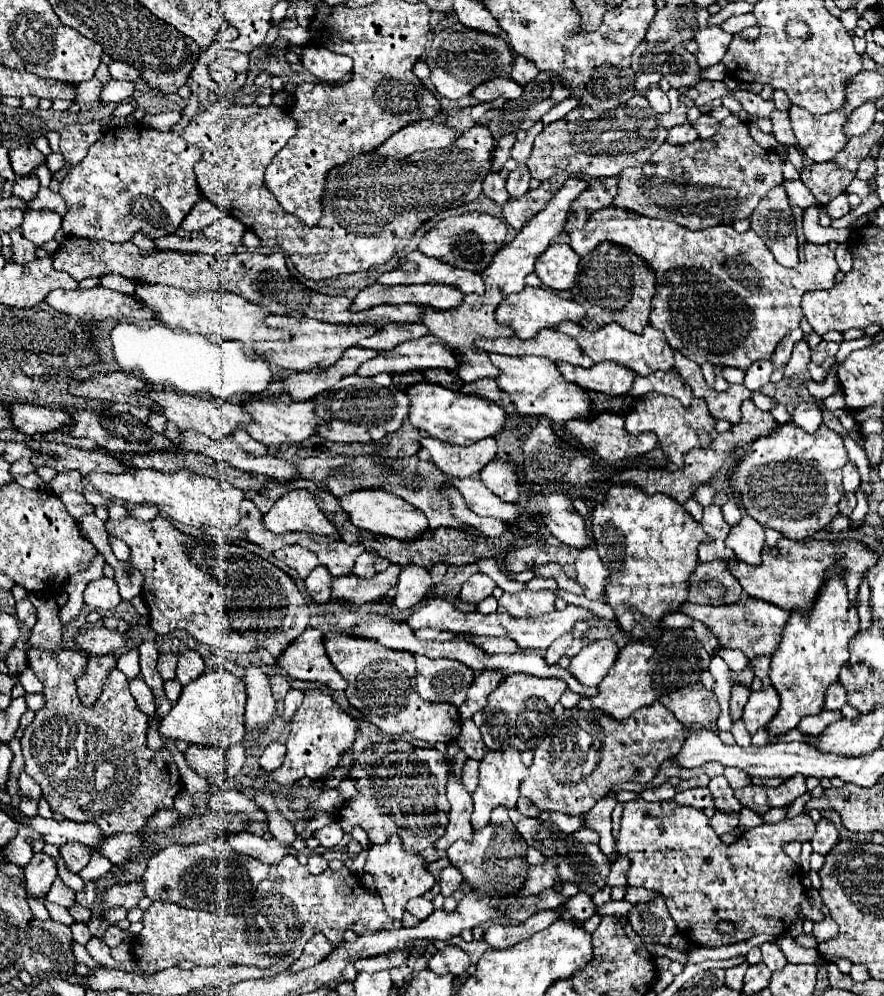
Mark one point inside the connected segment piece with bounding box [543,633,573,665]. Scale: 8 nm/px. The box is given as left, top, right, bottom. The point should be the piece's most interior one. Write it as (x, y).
(557, 650)

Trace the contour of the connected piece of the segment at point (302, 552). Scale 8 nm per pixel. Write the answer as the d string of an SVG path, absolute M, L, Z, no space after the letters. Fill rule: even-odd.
M287 545L283 549L277 549L273 553L277 559L281 559L289 569L297 571L297 575L301 579L305 579L317 565L317 557L313 557L313 553L309 553L309 549L301 549L299 545Z

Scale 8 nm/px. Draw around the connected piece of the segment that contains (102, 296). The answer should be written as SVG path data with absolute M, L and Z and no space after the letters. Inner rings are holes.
M101 285L93 287L93 289L75 289L75 291L53 291L49 293L49 297L45 299L53 309L63 311L71 317L77 317L81 321L105 321L105 319L115 319L115 321L129 321L129 323L137 323L137 321L151 321L155 319L153 309L145 307L141 301L137 301L133 295L123 295L117 291L109 291Z

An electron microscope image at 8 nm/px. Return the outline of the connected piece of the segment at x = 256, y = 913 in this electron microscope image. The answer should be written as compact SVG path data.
M289 855L269 869L267 879L261 881L255 893L255 901L247 909L241 909L241 913L191 911L167 901L151 903L143 913L143 929L133 941L133 959L149 973L179 961L191 961L195 965L229 961L281 973L299 959L305 943L315 933L325 933L331 941L341 941L347 929L363 935L377 929L401 929L401 921L393 921L385 913L381 897L369 893L347 867L311 875L307 867L299 865L295 855Z

